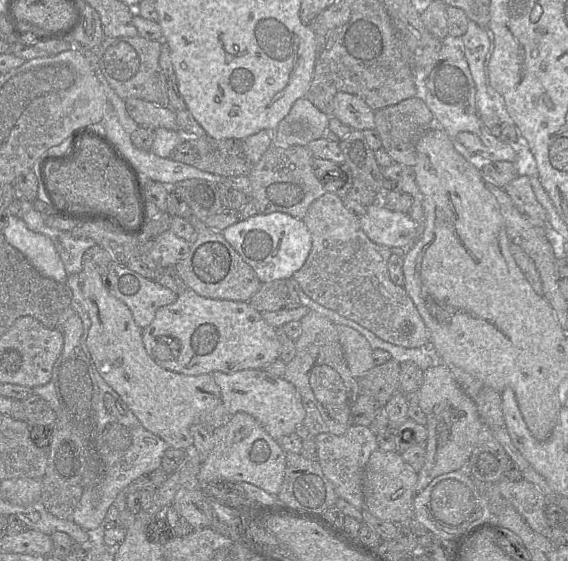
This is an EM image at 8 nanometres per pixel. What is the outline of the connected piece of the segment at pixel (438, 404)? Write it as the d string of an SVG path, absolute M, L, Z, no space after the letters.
M436 364L423 371L423 382L418 393L419 407L427 418L428 437L425 463L418 472L417 493L439 475L465 469L484 425L475 402L462 390L446 364Z

